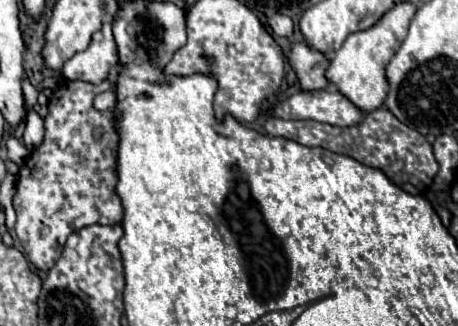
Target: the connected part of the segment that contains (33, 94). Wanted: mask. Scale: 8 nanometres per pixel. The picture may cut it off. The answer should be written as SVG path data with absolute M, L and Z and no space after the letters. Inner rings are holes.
M23 80L23 100L25 100L25 106L27 106L27 112L31 112L37 104L37 88L31 86L29 80Z

